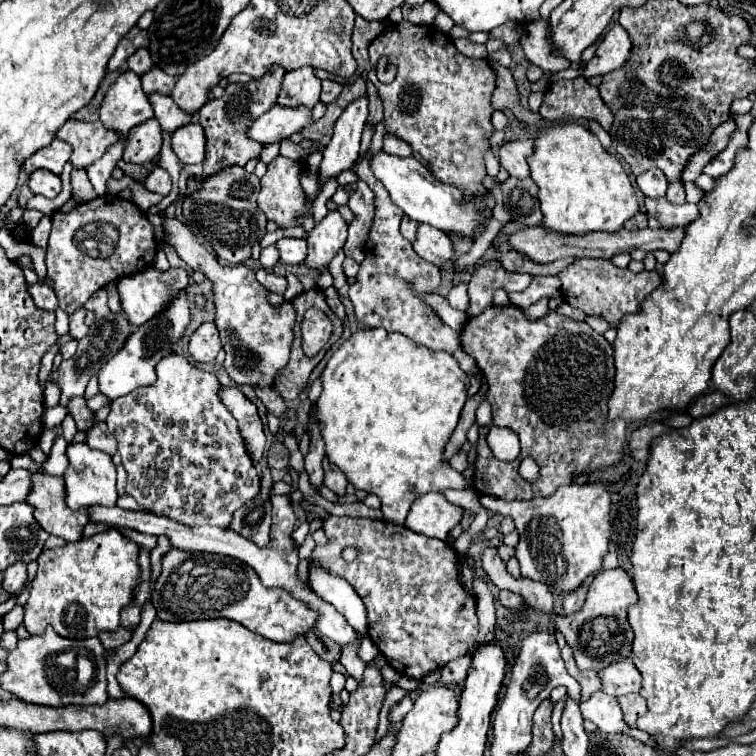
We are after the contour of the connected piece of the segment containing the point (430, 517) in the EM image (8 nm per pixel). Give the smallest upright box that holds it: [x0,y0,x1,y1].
[406,493,462,539]

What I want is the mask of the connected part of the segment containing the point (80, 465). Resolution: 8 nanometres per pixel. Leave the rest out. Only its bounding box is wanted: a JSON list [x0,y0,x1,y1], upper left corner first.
[64,443,118,511]

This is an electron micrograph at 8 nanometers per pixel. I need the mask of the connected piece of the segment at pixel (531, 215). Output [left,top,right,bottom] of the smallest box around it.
[500,177,542,225]

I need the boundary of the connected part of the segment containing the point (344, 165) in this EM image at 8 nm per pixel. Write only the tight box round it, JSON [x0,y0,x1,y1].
[320,95,368,175]

